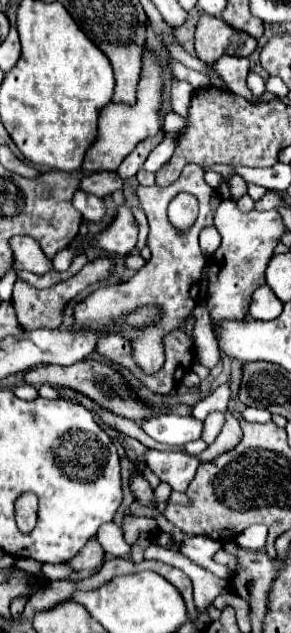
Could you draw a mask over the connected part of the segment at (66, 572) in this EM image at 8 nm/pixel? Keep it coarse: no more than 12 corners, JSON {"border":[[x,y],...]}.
{"border":[[69,563],[43,565],[49,579],[69,579],[75,571]]}

